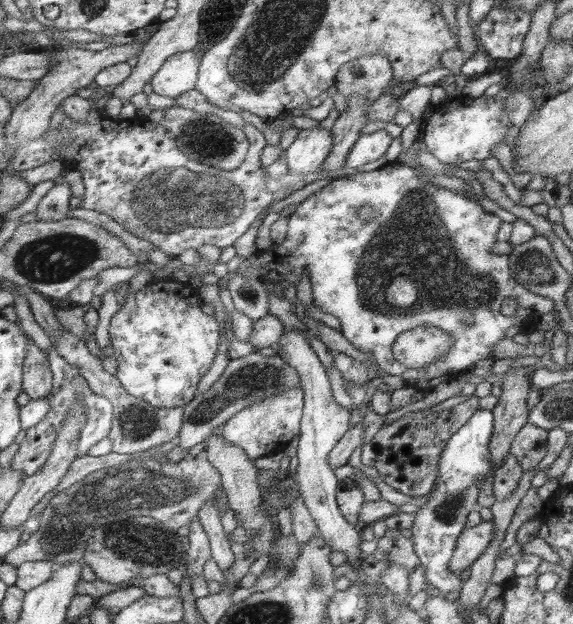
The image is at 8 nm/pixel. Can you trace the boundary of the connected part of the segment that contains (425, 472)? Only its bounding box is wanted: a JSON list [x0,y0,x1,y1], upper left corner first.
[362,395,480,495]

